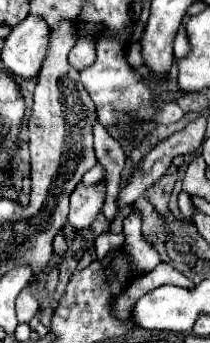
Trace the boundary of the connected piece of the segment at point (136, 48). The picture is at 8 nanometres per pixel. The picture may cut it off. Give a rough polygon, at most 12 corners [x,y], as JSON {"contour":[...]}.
{"contour":[[139,42],[127,48],[127,61],[133,68],[143,66]]}

